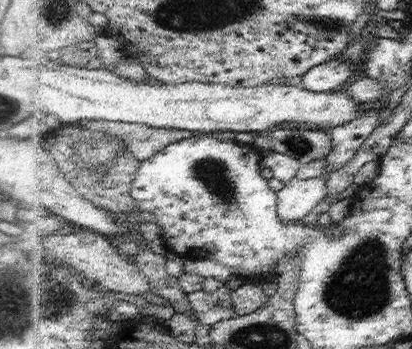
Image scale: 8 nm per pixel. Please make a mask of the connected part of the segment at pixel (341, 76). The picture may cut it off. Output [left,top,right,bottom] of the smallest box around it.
[302,56,356,92]

